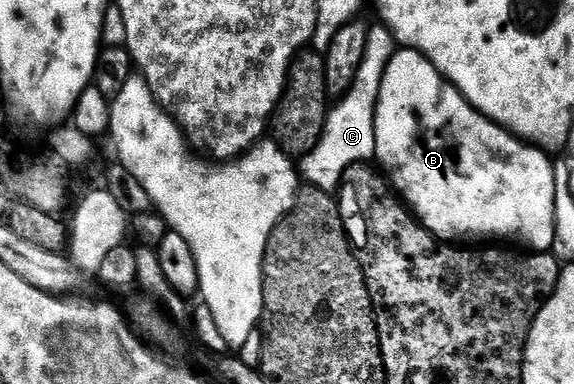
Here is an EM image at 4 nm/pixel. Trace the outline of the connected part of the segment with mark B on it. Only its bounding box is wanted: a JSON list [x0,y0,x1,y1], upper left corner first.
[375,48,557,252]

